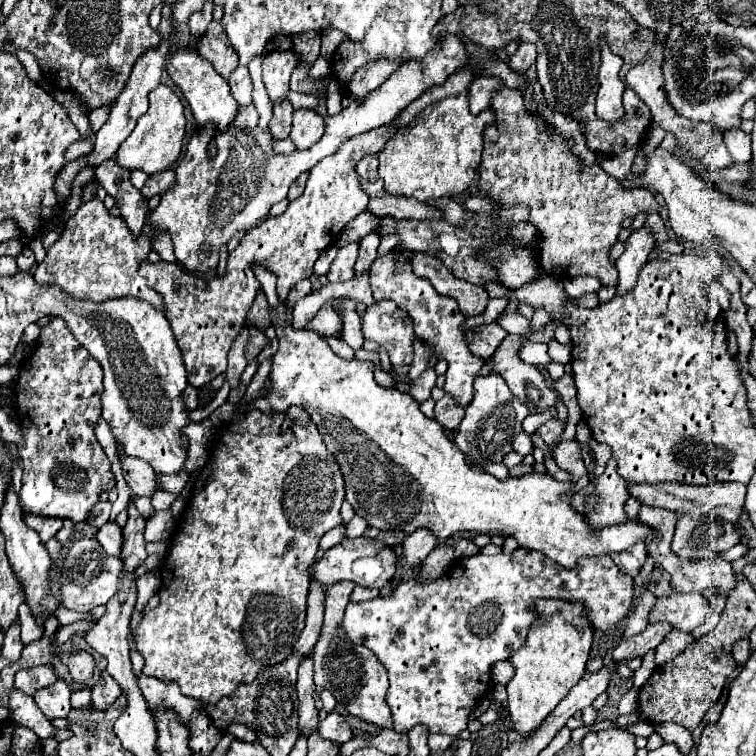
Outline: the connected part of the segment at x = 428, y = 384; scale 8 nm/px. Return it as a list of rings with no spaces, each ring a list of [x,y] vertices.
[[[426,368],[416,380],[410,382],[410,390],[408,394],[416,400],[416,402],[426,402],[430,398],[430,390],[436,386],[436,372],[434,368]]]

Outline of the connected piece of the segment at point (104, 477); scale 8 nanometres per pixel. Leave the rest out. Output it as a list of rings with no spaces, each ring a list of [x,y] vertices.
[[[52,318],[40,330],[38,346],[32,352],[28,352],[28,356],[20,364],[20,376],[14,398],[14,412],[22,428],[22,442],[18,444],[18,454],[22,458],[24,468],[18,500],[26,514],[82,522],[86,520],[88,510],[98,502],[98,490],[108,490],[115,486],[110,460],[94,436],[94,426],[102,414],[100,394],[102,368],[98,360],[94,360],[84,350],[84,346],[76,342],[62,318]]]

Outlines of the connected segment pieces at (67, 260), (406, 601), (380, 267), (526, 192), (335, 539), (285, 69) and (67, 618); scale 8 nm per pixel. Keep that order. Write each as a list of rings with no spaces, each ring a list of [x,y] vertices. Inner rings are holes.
[[[98,198],[82,202],[74,216],[66,220],[66,230],[60,240],[50,246],[46,258],[38,264],[34,278],[38,284],[58,284],[66,294],[78,300],[104,302],[110,298],[136,296],[150,302],[158,310],[164,310],[160,294],[148,288],[142,276],[138,276],[138,264],[148,258],[152,246],[146,234],[132,238],[126,222],[122,218],[110,216]]]
[[[516,548],[512,554],[498,556],[476,554],[460,562],[454,560],[446,574],[424,586],[418,578],[410,578],[402,582],[390,596],[348,604],[340,628],[350,642],[370,648],[386,666],[390,678],[386,702],[392,710],[396,732],[408,732],[416,724],[424,724],[430,732],[456,736],[466,730],[472,706],[492,688],[492,664],[498,660],[508,660],[518,648],[522,648],[528,628],[536,620],[534,602],[538,598],[584,602],[590,624],[602,632],[610,632],[630,612],[632,584],[632,578],[622,574],[612,558],[582,558],[574,570],[566,570],[556,562],[550,562],[544,554],[522,548]]]
[[[390,252],[374,260],[370,268],[370,284],[372,284],[374,300],[392,300],[398,304],[398,308],[406,310],[406,314],[410,314],[414,322],[414,334],[430,342],[434,346],[434,354],[448,362],[444,392],[450,394],[462,408],[466,408],[472,402],[472,396],[474,396],[472,384],[478,370],[484,366],[484,360],[470,354],[468,344],[464,342],[464,330],[460,328],[464,322],[464,316],[458,312],[458,304],[454,302],[454,298],[436,294],[430,282],[424,278],[418,278],[412,272],[412,266],[406,262],[406,258],[398,252]]]
[[[506,84],[500,86],[500,90],[496,92],[496,96],[492,98],[492,108],[494,108],[494,116],[496,116],[496,122],[492,126],[492,130],[484,130],[484,154],[482,154],[482,164],[480,164],[480,190],[484,194],[488,194],[492,200],[498,200],[502,204],[528,204],[530,206],[530,222],[538,228],[538,236],[540,236],[540,268],[556,278],[572,278],[572,276],[584,276],[584,274],[590,274],[594,278],[598,278],[604,286],[616,286],[618,282],[618,270],[616,266],[608,260],[608,250],[612,248],[612,244],[616,244],[616,236],[622,228],[622,220],[628,218],[628,216],[636,216],[638,212],[658,212],[660,210],[660,204],[656,202],[656,196],[646,190],[646,188],[634,188],[634,190],[626,190],[620,186],[620,182],[616,182],[610,174],[606,174],[600,166],[584,166],[582,172],[578,172],[578,158],[570,152],[570,142],[566,142],[562,136],[558,136],[554,132],[554,128],[544,128],[544,120],[534,116],[534,114],[528,114],[526,108],[524,108],[524,98],[522,98],[522,92],[516,90],[516,88],[508,88]]]
[[[336,526],[336,528],[332,528],[330,532],[324,534],[324,538],[320,540],[320,548],[318,548],[320,552],[316,554],[316,558],[320,558],[328,548],[332,548],[334,544],[338,544],[338,542],[344,538],[344,528],[346,528],[346,526]]]
[[[274,50],[264,56],[262,80],[266,84],[266,90],[272,102],[286,98],[290,90],[288,82],[294,66],[296,66],[296,56],[292,50]]]
[[[58,606],[58,610],[56,610],[56,620],[58,620],[58,624],[62,624],[62,626],[68,626],[68,624],[74,624],[74,622],[78,622],[78,620],[86,620],[86,622],[96,622],[96,618],[92,616],[92,614],[88,614],[88,612],[74,612],[74,610],[68,610],[68,608],[64,608],[64,606]]]

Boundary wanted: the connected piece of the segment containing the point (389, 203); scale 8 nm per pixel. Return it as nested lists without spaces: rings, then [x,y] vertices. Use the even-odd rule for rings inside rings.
[[[362,180],[362,190],[366,190],[366,194],[370,196],[370,206],[366,208],[370,214],[382,218],[382,216],[390,216],[394,220],[438,220],[442,218],[440,210],[430,208],[428,204],[418,202],[416,198],[406,198],[406,196],[392,196],[386,192],[386,188],[382,186],[382,180]]]

